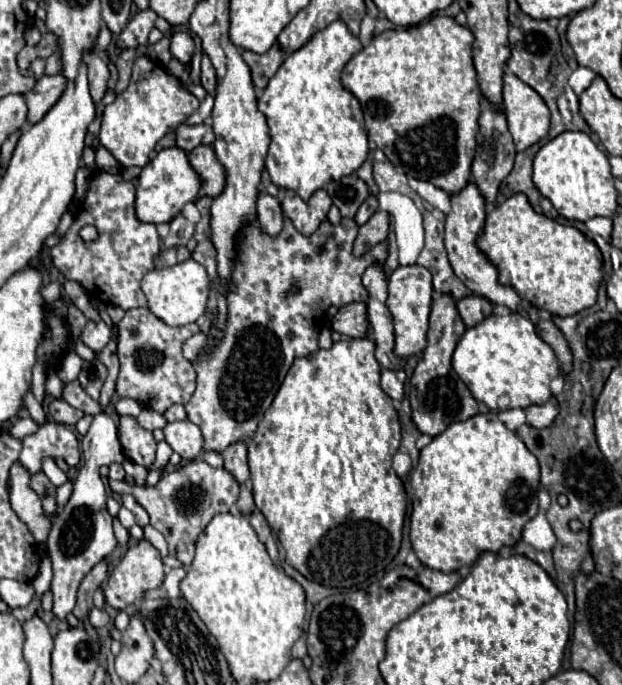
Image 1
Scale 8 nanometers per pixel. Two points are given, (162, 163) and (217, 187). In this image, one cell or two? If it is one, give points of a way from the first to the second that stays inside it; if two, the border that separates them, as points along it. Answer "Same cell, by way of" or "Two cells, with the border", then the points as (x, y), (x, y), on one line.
Two cells, with the border (187, 152), (188, 159), (190, 160), (192, 167), (194, 167), (194, 169), (197, 171), (197, 174), (201, 177), (201, 193)

